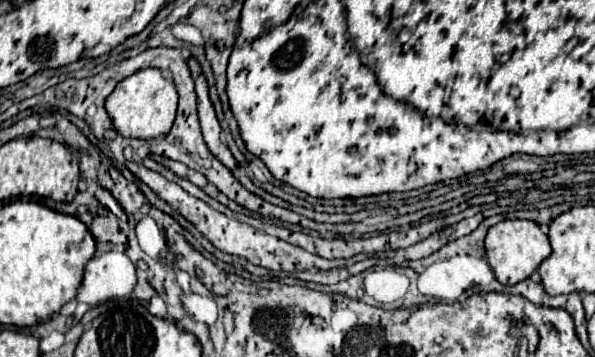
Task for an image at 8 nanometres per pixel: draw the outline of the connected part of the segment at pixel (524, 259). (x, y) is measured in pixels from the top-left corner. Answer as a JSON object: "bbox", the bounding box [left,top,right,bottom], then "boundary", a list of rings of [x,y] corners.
{"bbox":[486,220,550,284],"boundary":[[[502,220],[488,230],[486,236],[486,258],[494,270],[494,276],[500,284],[518,284],[520,280],[530,278],[530,274],[550,256],[548,236],[540,230],[538,224],[530,220]]]}

